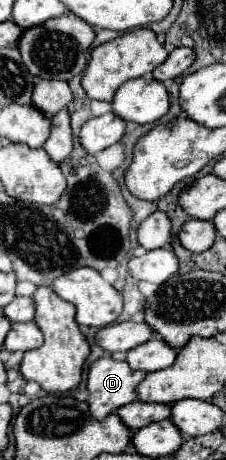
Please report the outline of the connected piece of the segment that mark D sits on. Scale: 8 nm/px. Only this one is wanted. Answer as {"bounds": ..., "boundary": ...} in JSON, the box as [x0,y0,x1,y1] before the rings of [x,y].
{"bounds":[88,357,146,419],"boundary":[[[100,357],[88,367],[88,407],[94,419],[104,419],[106,415],[114,413],[118,407],[132,403],[136,399],[136,387],[146,377],[144,371],[134,371],[126,361],[116,361],[112,357]]]}

